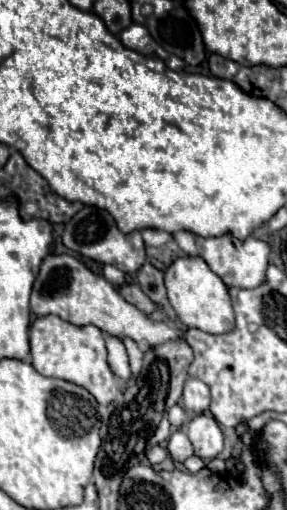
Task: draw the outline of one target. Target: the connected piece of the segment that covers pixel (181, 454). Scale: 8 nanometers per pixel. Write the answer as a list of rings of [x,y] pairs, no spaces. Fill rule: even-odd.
[[[174,432],[174,434],[170,436],[168,452],[170,452],[172,460],[176,460],[176,462],[184,462],[184,460],[188,460],[190,456],[194,456],[192,444],[190,444],[190,440],[188,440],[188,436],[186,436],[184,432]]]

